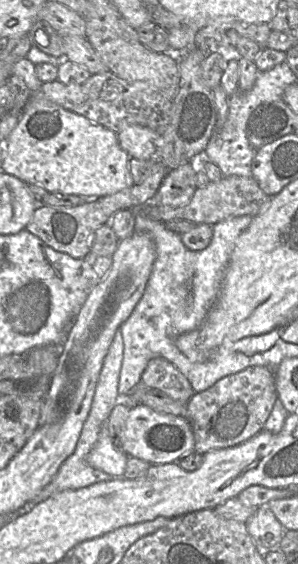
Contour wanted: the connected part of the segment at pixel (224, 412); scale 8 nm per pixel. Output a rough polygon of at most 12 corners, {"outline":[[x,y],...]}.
{"outline":[[251,366],[187,403],[204,455],[264,429],[275,372]]}

